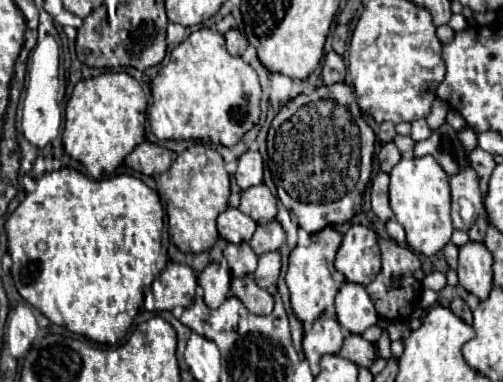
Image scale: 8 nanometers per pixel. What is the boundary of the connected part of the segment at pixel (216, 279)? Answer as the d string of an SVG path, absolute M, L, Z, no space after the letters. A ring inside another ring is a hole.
M211 262L199 274L199 284L205 290L205 304L209 308L217 308L227 298L231 286L231 270L225 262Z

